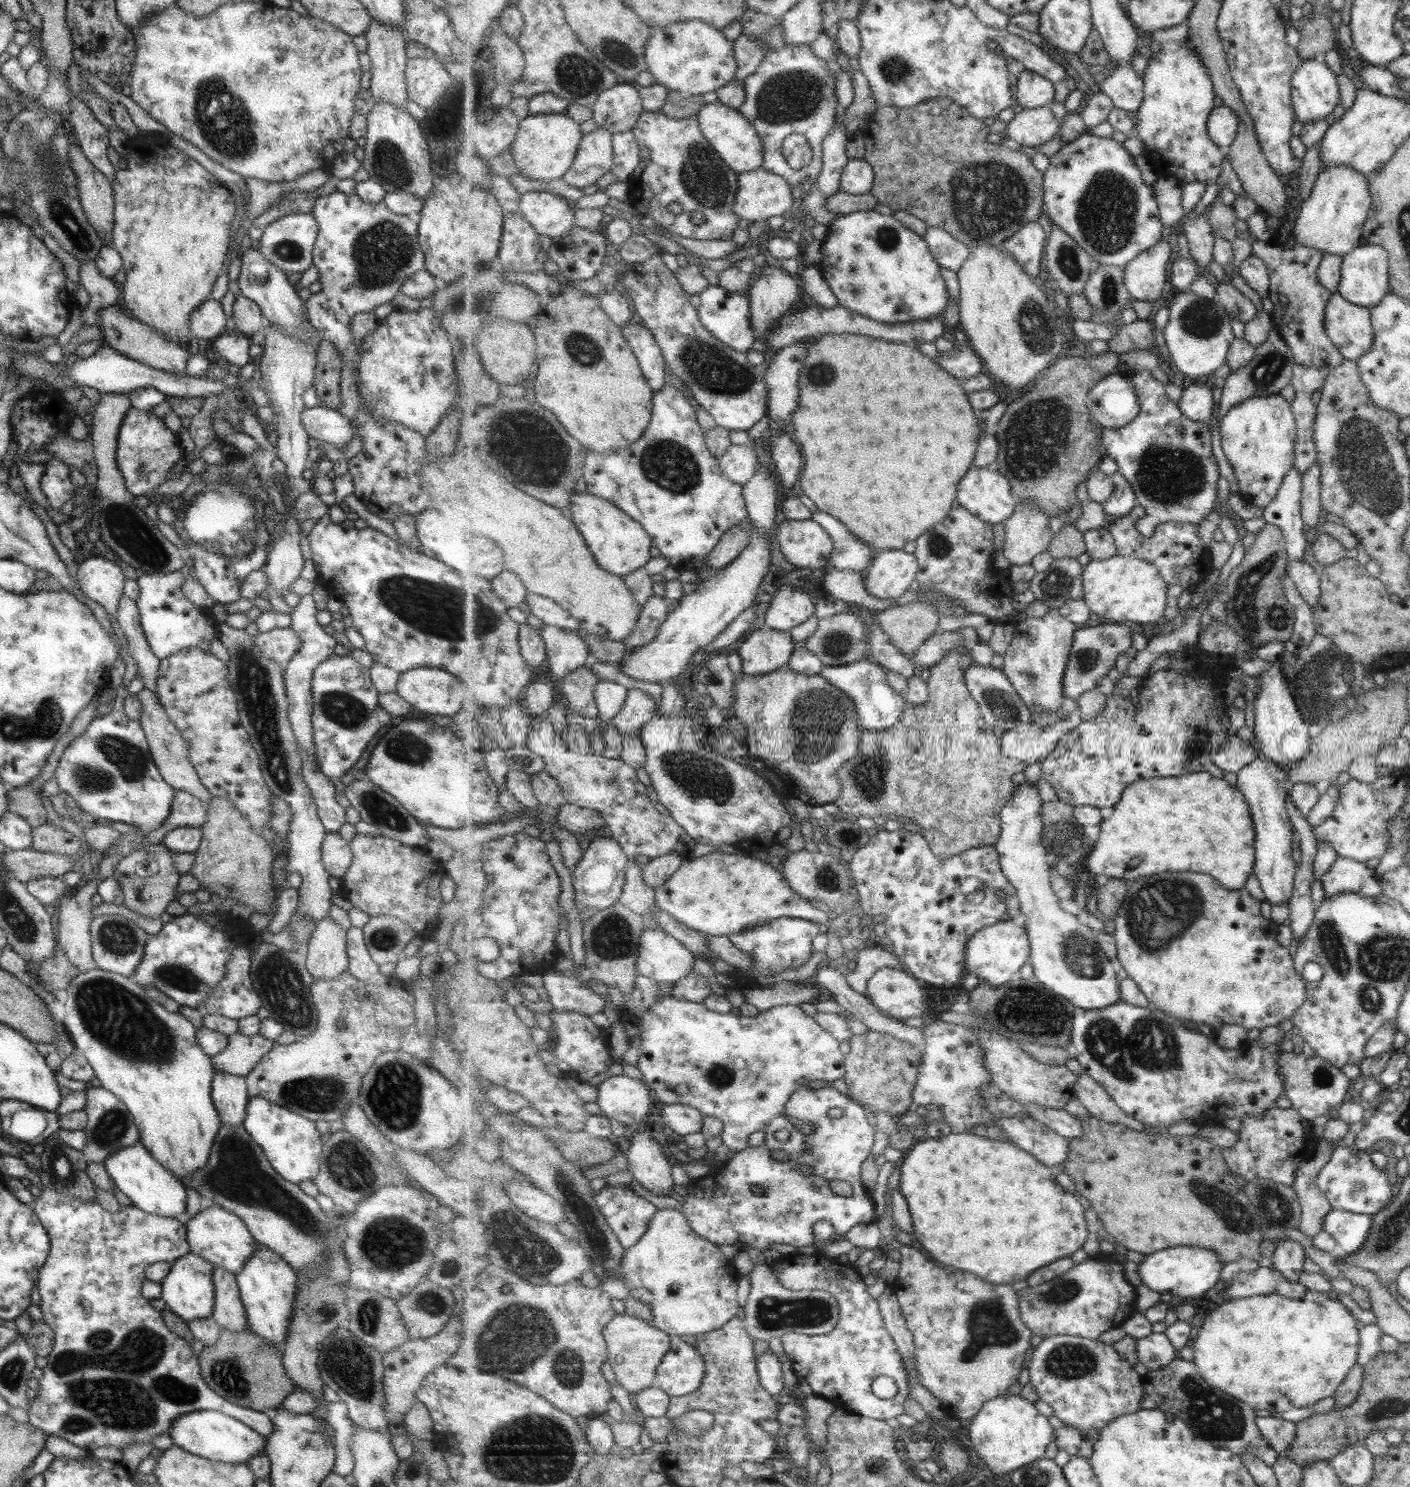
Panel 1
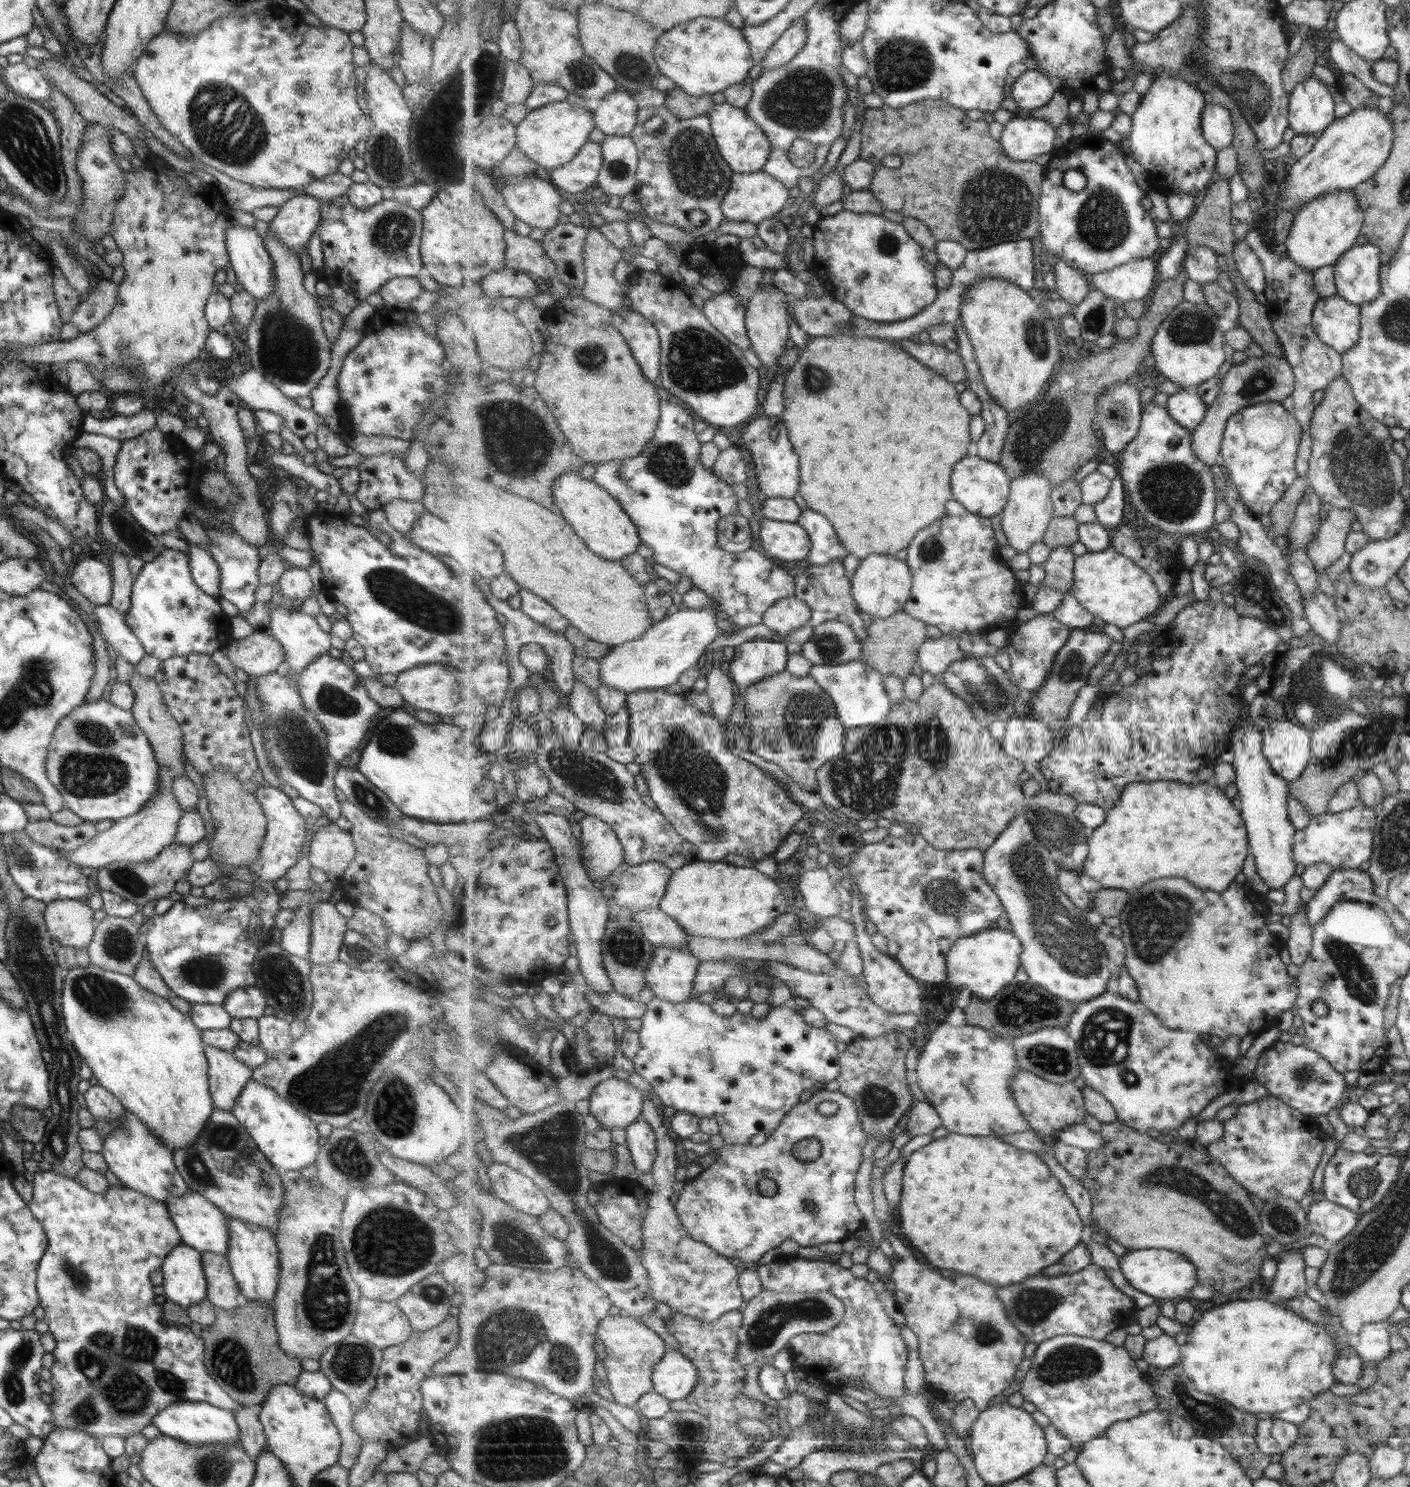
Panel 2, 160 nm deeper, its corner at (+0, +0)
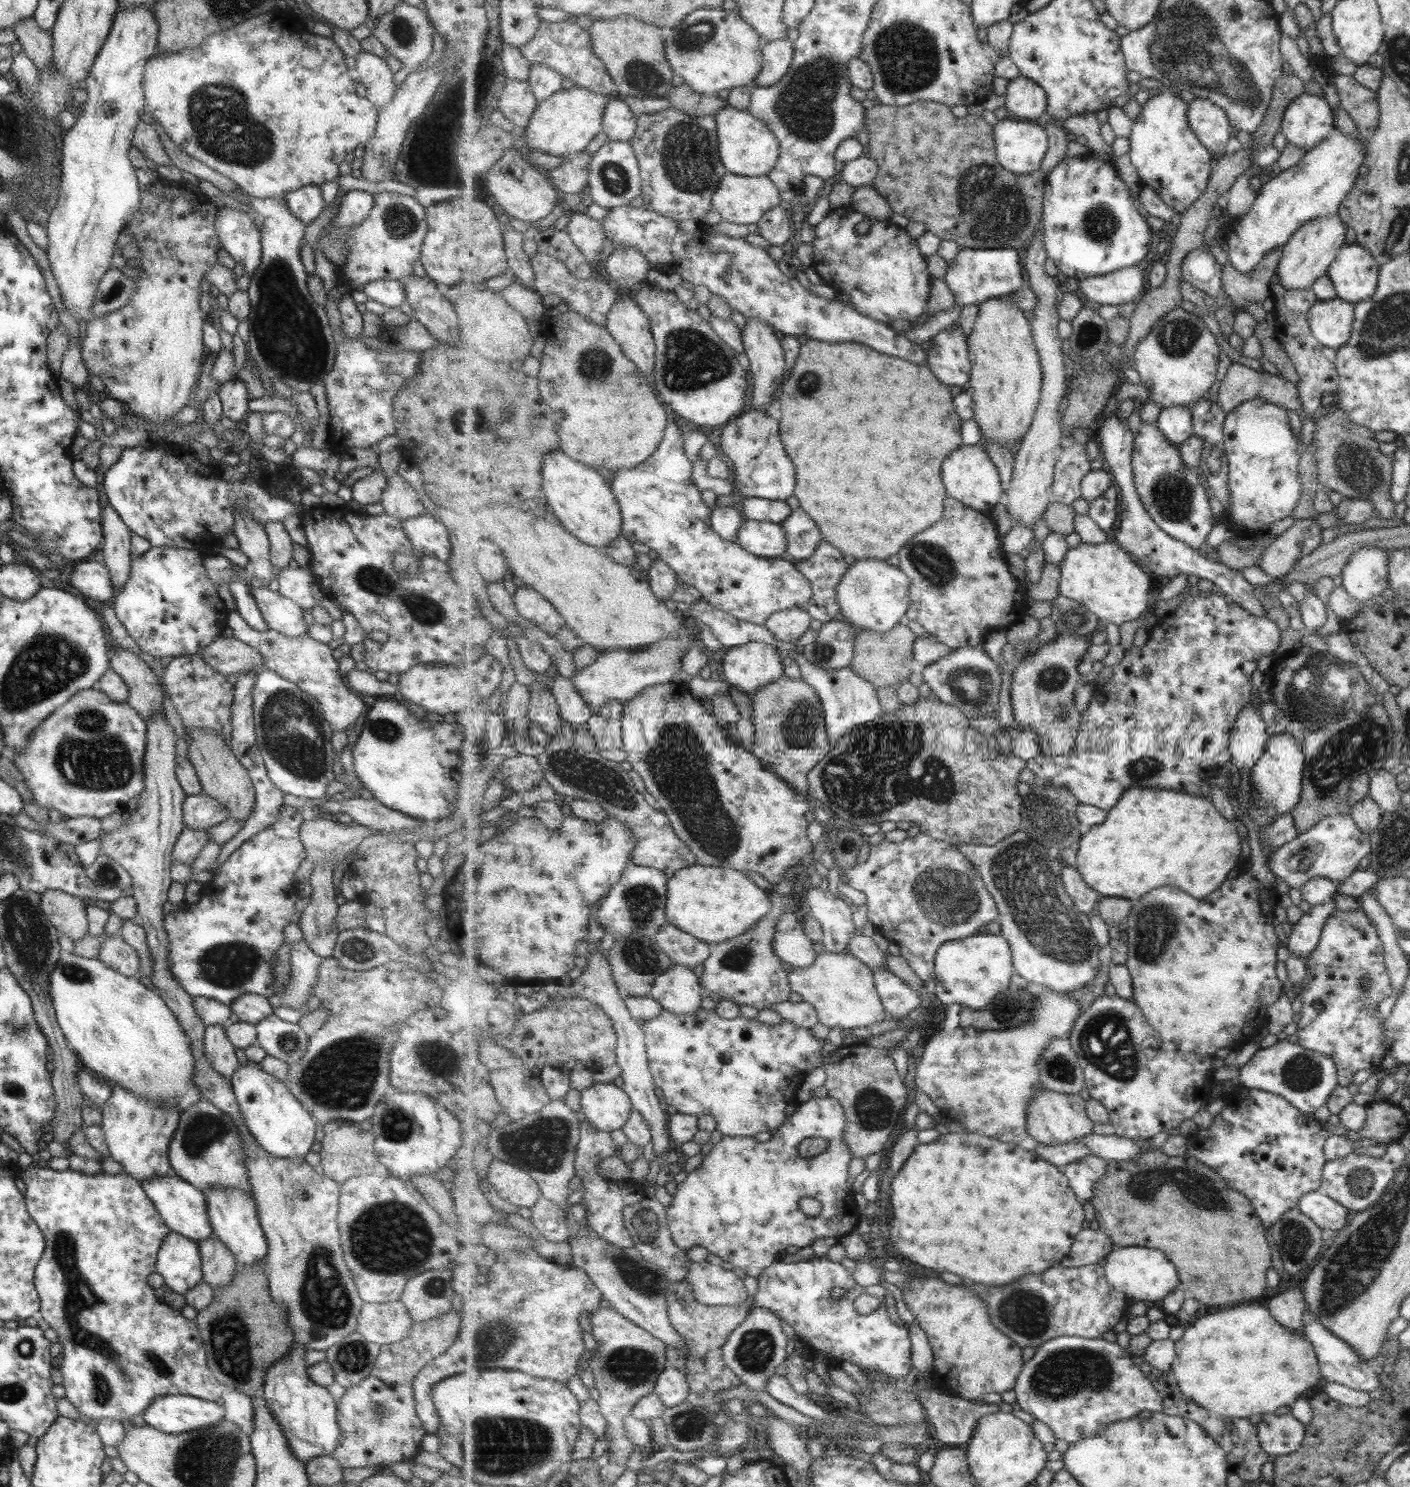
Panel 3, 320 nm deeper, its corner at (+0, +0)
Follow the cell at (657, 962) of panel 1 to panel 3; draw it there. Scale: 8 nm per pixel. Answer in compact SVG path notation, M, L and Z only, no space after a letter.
M674 965L656 978L650 996L661 1003L664 1010L677 1015L693 1015L701 1009L701 992L704 990L693 968Z

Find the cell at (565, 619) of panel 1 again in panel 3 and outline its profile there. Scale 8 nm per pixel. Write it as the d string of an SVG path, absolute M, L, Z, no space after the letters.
M529 585L517 588L514 602L516 612L523 620L535 623L537 627L550 635L555 636L566 625L566 620L555 606Z

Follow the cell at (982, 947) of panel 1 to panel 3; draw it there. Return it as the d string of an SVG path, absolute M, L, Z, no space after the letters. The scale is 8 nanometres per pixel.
M1001 934L998 935L973 935L962 939L947 941L936 954L935 974L937 985L934 992L943 1006L958 1004L973 1010L986 1009L992 1006L994 998L1009 990L1011 976L1016 971L1010 942Z

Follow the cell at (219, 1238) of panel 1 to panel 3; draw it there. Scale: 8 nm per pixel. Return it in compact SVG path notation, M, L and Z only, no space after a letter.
M172 1173L161 1175L160 1177L149 1177L139 1183L170 1232L190 1238L196 1244L212 1233L211 1225L207 1218L203 1193L197 1190L191 1183Z

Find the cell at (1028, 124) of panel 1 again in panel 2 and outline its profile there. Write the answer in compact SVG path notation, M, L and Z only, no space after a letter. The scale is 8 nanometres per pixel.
M1017 116L1005 125L999 139L1007 156L1020 162L1038 161L1041 156L1053 152L1055 140L1057 132L1051 123Z

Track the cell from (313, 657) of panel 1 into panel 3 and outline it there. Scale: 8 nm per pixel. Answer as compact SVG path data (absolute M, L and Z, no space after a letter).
M251 587L250 590L269 630L279 631L288 637L306 633L307 625L303 622L302 611L295 602L271 592L267 587Z

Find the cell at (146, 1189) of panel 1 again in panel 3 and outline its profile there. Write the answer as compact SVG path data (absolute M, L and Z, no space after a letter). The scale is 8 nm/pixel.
M112 1086L110 1092L110 1096L101 1105L100 1124L103 1140L107 1144L107 1156L121 1163L124 1172L137 1182L149 1177L171 1174L167 1148L171 1140L170 1136L178 1125L179 1110L146 1101L121 1086Z

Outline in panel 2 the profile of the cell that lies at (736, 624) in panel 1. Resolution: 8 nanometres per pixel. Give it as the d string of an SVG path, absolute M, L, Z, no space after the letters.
M670 400L662 401L662 416L654 440L635 458L610 461L609 464L595 463L593 480L622 503L623 510L626 510L639 528L639 537L643 544L653 550L653 560L656 563L680 576L688 577L697 589L703 590L711 599L719 601L721 609L733 621L731 630L721 630L720 633L732 634L739 632L741 628L761 624L765 614L775 603L779 603L783 598L796 596L796 578L753 549L734 554L725 552L725 549L719 546L718 522L727 515L739 512L739 496L735 495L729 482L726 483L716 475L713 468L705 469L701 464L699 456L702 442L695 432L695 423L691 414L687 414L679 405L671 403Z

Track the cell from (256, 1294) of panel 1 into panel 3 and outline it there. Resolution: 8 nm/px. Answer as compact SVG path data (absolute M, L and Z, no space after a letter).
M209 1187L203 1189L202 1193L212 1233L232 1252L237 1268L246 1267L253 1261L263 1260L266 1240L257 1218L254 1200L245 1191L237 1189L223 1190L221 1187Z

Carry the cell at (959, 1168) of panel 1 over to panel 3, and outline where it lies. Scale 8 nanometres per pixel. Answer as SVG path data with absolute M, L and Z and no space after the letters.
M964 1131L963 1133L945 1133L936 1138L929 1144L920 1144L911 1154L909 1162L901 1168L901 1176L897 1174L893 1178L893 1228L891 1228L891 1242L895 1250L903 1256L907 1256L911 1262L917 1262L925 1268L933 1268L939 1272L953 1272L965 1278L971 1278L973 1282L979 1284L995 1284L995 1286L1004 1286L1003 1282L1013 1282L1025 1274L1035 1274L1035 1272L1045 1272L1047 1268L1057 1266L1059 1262L1071 1252L1078 1234L1084 1229L1085 1212L1083 1206L1079 1204L1078 1195L1074 1193L1072 1186L1069 1186L1068 1176L1035 1151L1027 1152L1017 1144L1002 1142L995 1137L991 1138L984 1134Z

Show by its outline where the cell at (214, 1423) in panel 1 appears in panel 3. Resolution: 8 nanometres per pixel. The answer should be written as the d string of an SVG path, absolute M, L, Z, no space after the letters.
M174 1394L155 1397L142 1412L145 1424L165 1434L199 1430L223 1419L224 1409L215 1401Z

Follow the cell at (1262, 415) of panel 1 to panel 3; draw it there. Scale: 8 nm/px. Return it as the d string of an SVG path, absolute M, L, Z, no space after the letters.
M1263 399L1244 402L1226 414L1224 441L1230 462L1230 507L1227 512L1234 524L1233 528L1241 535L1252 536L1255 530L1265 530L1271 522L1289 516L1296 508L1301 493L1301 482L1297 482L1297 460L1301 459L1295 452L1297 444L1287 424L1285 410Z

